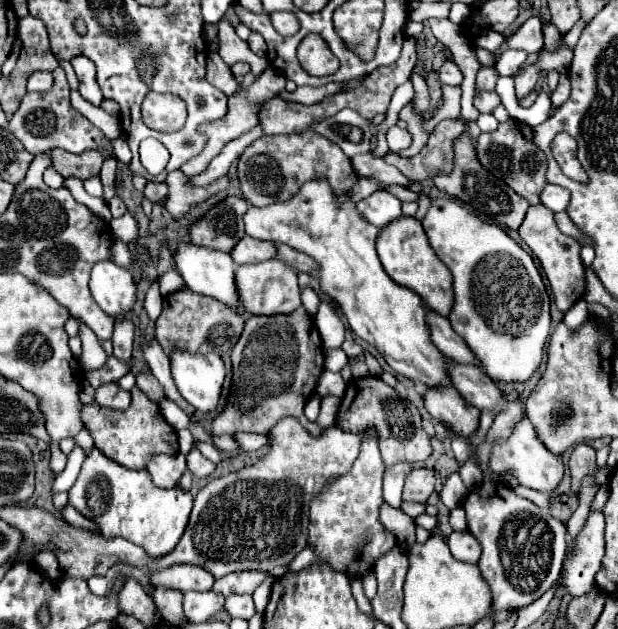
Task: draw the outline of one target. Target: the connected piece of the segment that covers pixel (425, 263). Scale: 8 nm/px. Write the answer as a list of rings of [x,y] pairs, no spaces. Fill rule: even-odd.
[[[401,216],[397,222],[391,222],[385,226],[377,238],[377,252],[379,260],[385,268],[385,272],[399,284],[413,292],[417,292],[423,302],[429,306],[429,310],[435,310],[437,314],[449,316],[453,306],[453,276],[449,268],[435,256],[433,248],[429,246],[429,240],[425,236],[425,230],[417,218]]]

